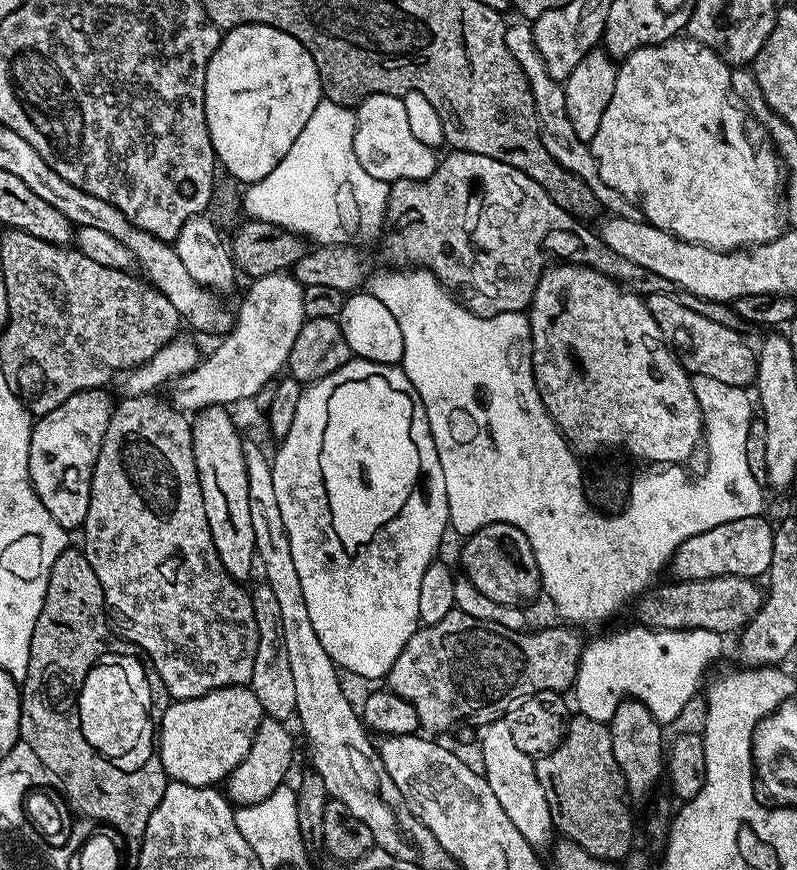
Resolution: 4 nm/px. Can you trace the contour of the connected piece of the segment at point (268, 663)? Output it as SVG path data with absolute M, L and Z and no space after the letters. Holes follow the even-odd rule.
M266 582L251 589L254 606L254 622L258 622L258 654L254 654L254 674L250 687L269 720L288 724L296 716L298 690L294 690L294 677L290 671L290 654L286 654L286 638L282 638L282 613L278 597ZM291 718L291 719L290 719Z

